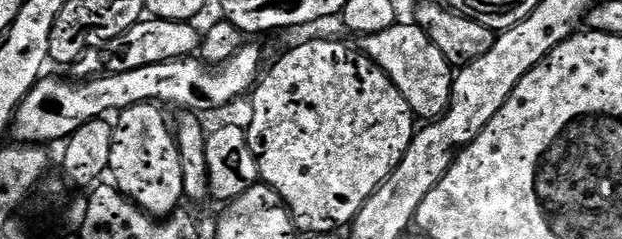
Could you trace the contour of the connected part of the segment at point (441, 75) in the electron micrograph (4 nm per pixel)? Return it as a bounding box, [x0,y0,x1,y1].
[362,21,454,121]

